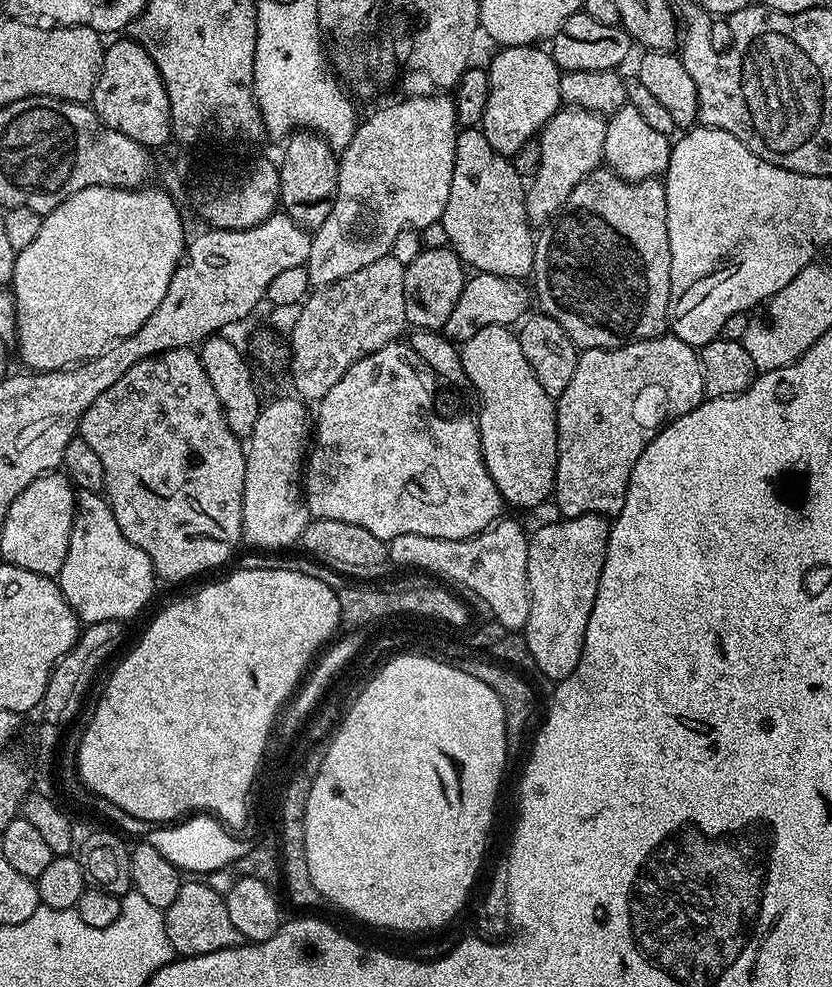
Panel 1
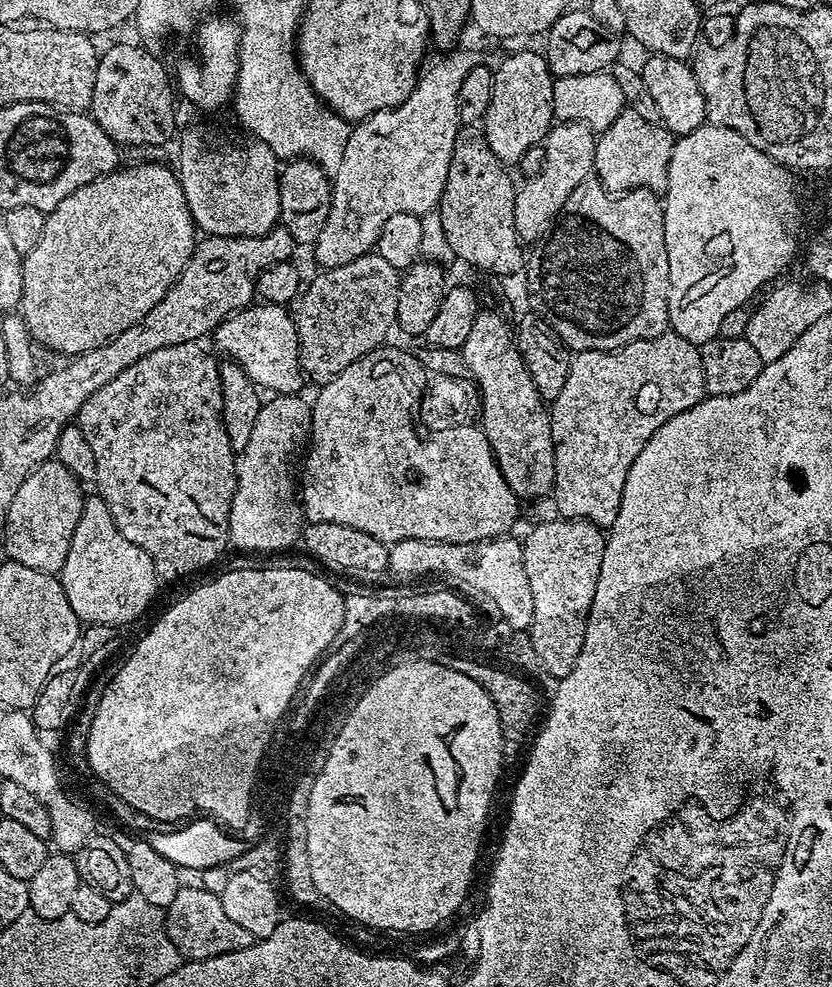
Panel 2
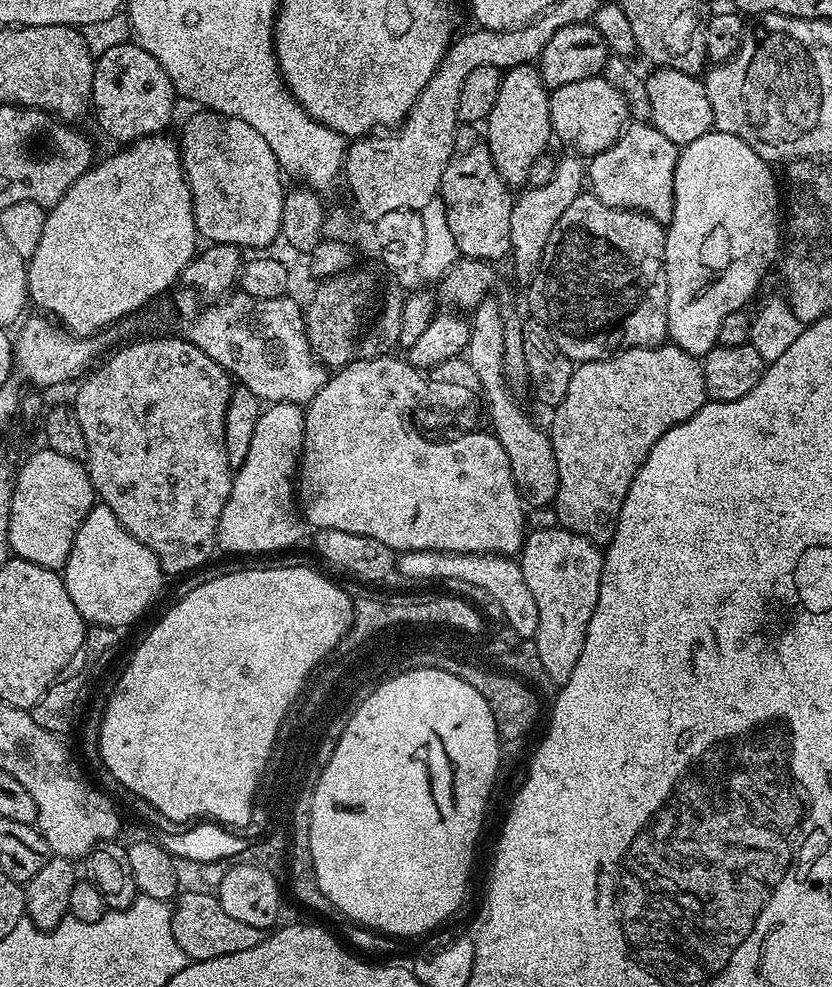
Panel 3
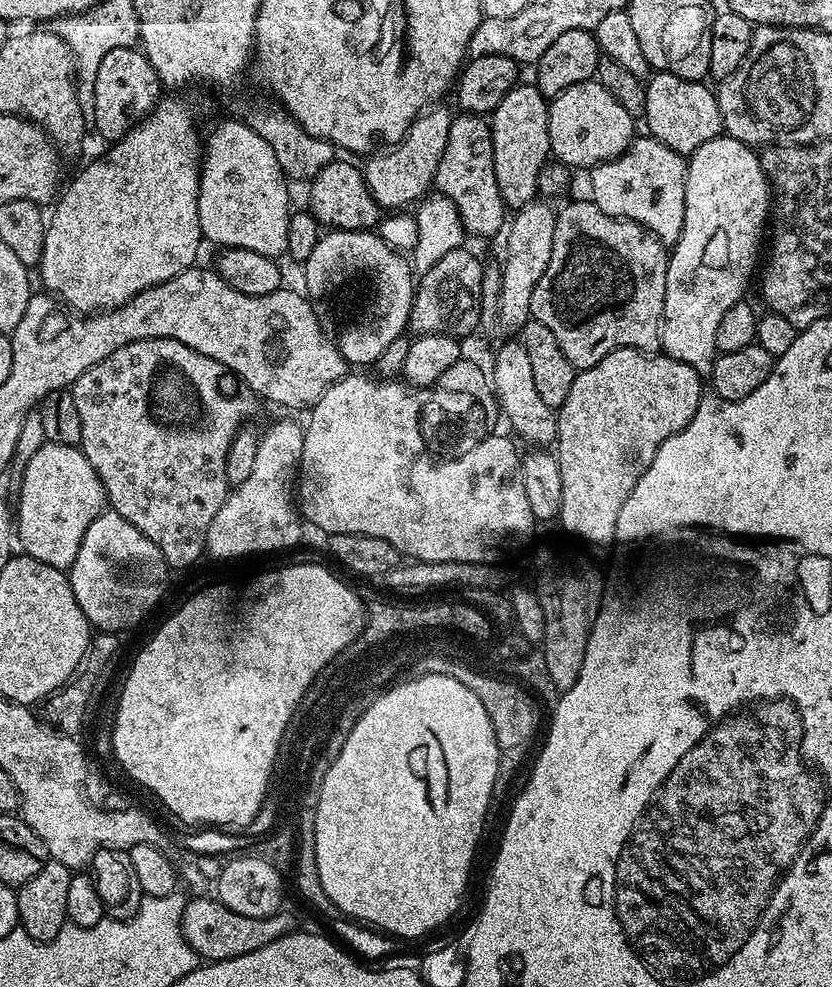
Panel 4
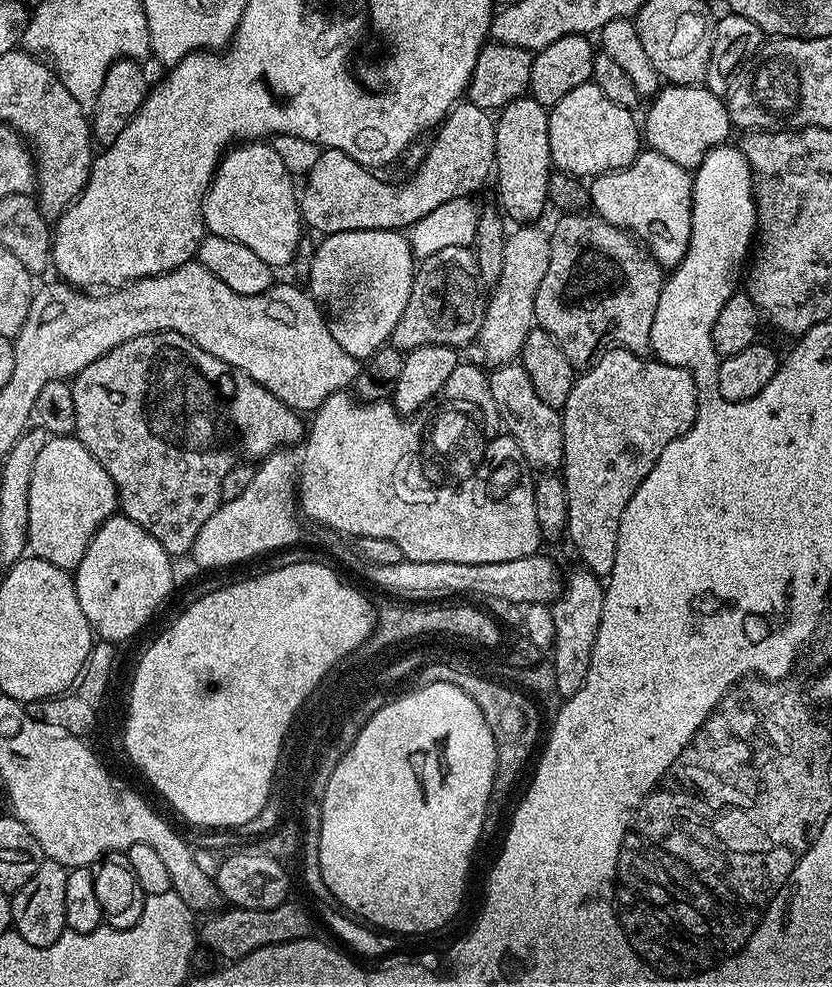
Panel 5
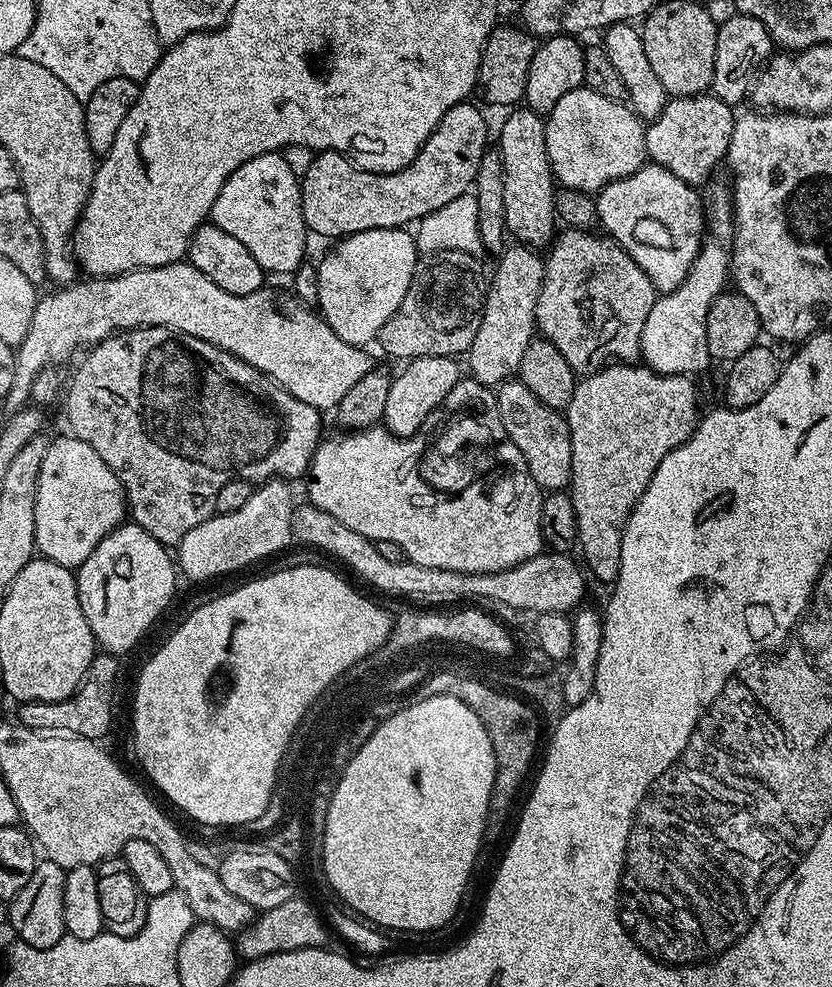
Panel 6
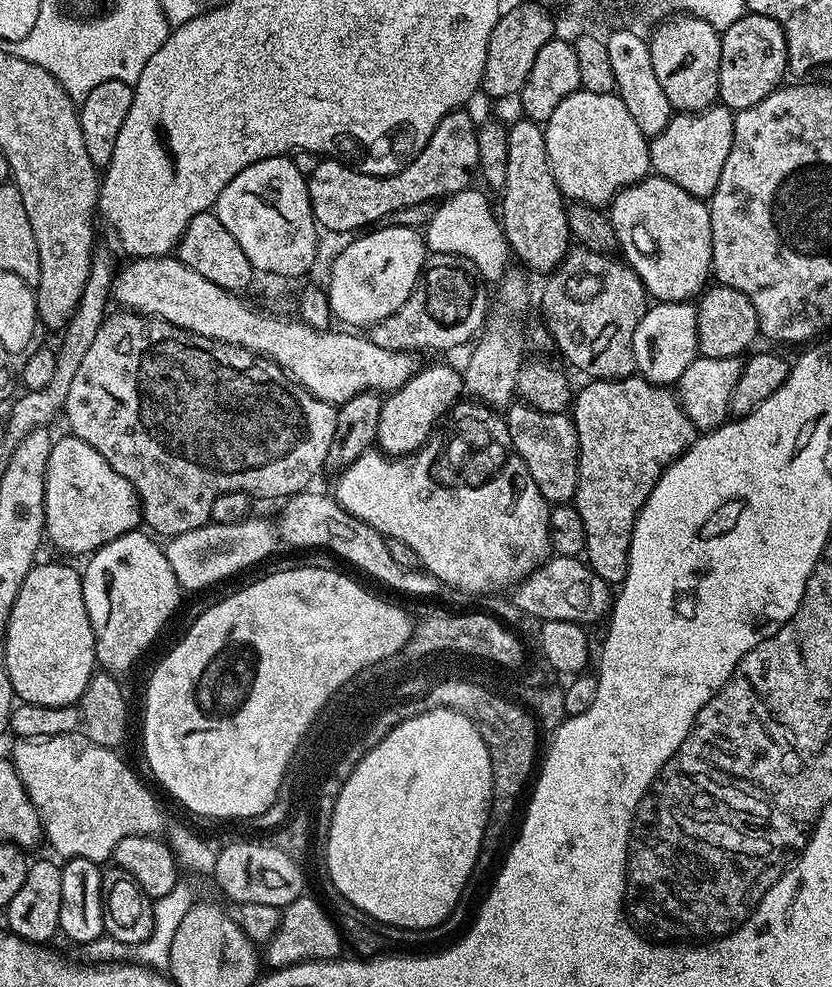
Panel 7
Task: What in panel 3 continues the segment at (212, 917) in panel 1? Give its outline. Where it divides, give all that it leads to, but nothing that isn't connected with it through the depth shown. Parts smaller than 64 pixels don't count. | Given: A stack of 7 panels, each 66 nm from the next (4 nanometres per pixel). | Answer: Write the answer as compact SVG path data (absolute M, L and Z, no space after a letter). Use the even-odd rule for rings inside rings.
M181 891L171 905L174 941L178 942L188 955L189 961L242 954L242 950L251 950L260 944L261 929L250 926L247 922L241 922L231 914L226 914L226 910L222 910L219 899L211 891L199 891Z

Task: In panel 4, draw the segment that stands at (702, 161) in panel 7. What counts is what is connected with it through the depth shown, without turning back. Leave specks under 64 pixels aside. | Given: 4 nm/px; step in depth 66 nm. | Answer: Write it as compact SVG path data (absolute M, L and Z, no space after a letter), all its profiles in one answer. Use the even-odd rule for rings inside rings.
M653 71L644 86L646 110L642 120L643 123L648 123L647 135L670 146L670 150L685 158L691 156L694 150L698 150L698 146L706 146L706 142L721 135L724 123L718 110L716 93L706 85L707 83L699 80L678 78L669 72Z

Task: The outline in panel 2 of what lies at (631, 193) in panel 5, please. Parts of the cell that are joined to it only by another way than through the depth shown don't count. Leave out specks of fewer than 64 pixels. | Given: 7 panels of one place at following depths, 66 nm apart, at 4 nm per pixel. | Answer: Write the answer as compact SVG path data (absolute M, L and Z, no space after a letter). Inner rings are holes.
M625 107L624 112L614 118L610 127L596 136L595 179L613 194L625 194L636 189L663 193L668 186L668 167L673 143L672 133L663 124L646 122L646 118L641 118L634 114L634 110Z

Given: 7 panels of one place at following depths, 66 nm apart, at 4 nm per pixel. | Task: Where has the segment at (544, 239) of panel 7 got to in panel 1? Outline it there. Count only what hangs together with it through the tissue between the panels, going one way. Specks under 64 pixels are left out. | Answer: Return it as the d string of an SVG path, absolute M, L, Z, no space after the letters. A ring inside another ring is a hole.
M523 44L513 48L504 46L499 51L500 53L486 64L490 94L479 127L486 142L490 142L496 152L510 158L518 150L522 150L522 146L533 143L544 123L555 112L560 111L562 73L547 47Z

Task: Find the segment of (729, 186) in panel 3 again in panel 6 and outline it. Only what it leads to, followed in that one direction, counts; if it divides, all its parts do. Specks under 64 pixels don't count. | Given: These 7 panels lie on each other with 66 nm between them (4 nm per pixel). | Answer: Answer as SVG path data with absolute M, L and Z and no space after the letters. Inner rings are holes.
M715 184L711 185L712 193L706 196L708 237L704 241L704 247L700 249L694 266L690 266L686 282L682 282L678 290L657 295L650 314L646 314L646 326L642 326L641 357L653 365L663 366L667 371L677 374L704 372L708 364L710 365L709 357L698 347L698 334L706 330L706 314L714 298L718 298L721 292L725 291L730 280L730 241L734 227L732 202L729 189L725 185L723 188L722 185Z

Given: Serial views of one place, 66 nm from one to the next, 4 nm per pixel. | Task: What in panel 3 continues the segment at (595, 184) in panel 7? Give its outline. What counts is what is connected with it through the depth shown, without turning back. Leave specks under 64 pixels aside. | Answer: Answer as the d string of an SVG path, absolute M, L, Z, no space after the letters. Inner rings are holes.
M603 75L582 78L582 82L569 82L567 86L553 88L548 101L555 139L569 144L573 153L584 158L597 156L609 148L624 133L630 120L622 94L618 94L618 90L614 90L614 86L610 86Z

